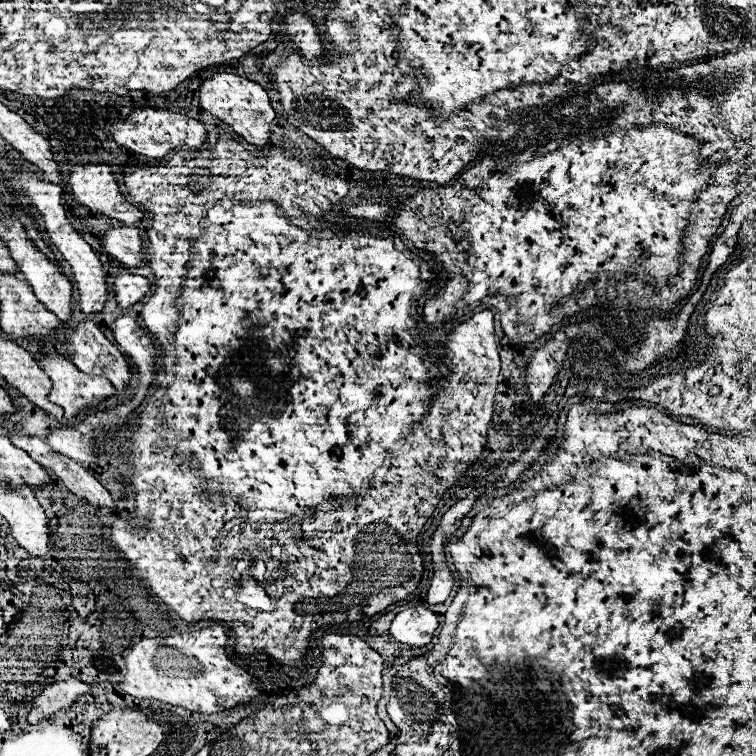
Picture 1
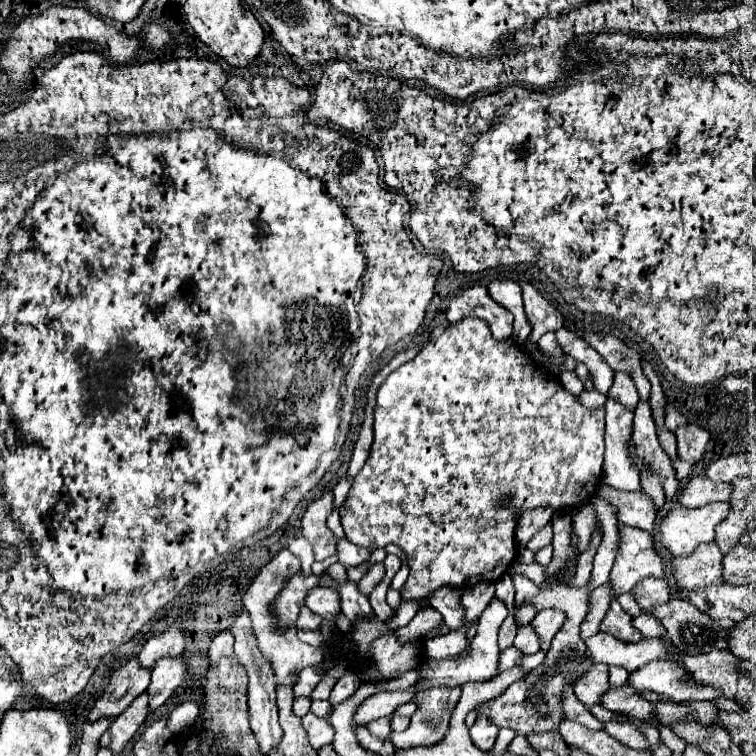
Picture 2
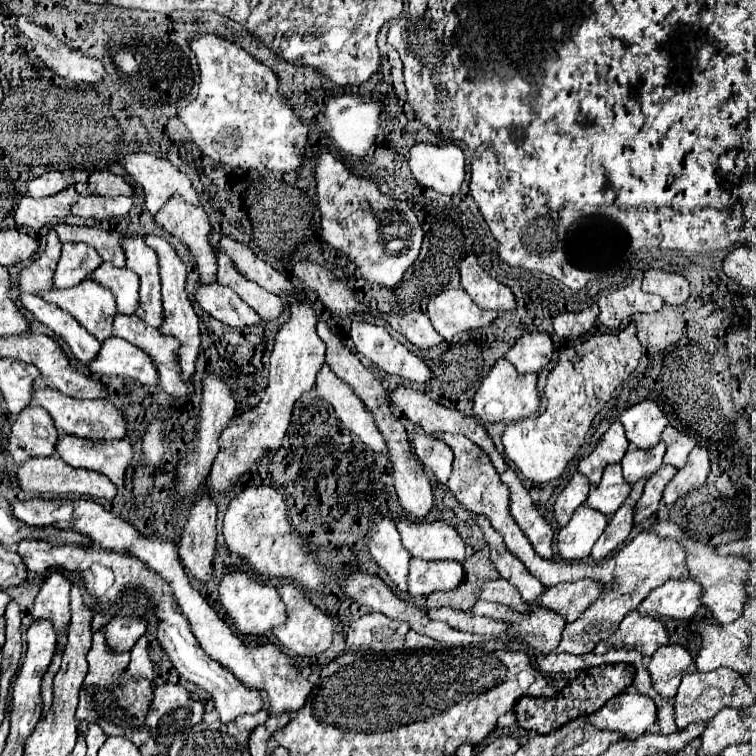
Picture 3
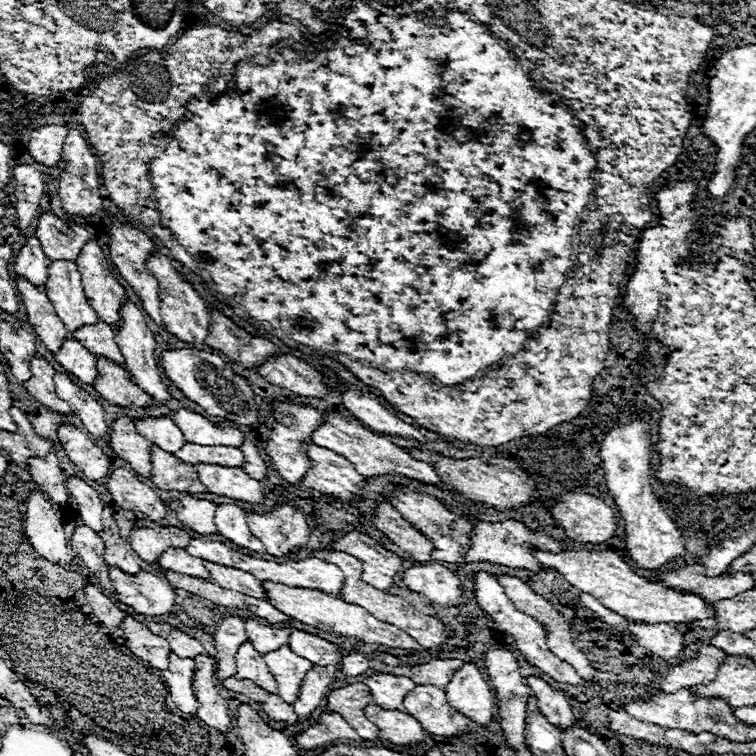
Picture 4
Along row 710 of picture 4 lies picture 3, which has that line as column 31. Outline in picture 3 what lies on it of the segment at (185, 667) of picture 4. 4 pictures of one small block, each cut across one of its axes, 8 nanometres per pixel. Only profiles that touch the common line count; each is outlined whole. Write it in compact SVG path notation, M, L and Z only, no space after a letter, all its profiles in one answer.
M64 170L64 172L48 172L28 184L28 196L32 198L44 198L52 196L64 188L70 188L78 182L88 182L88 172L84 170Z

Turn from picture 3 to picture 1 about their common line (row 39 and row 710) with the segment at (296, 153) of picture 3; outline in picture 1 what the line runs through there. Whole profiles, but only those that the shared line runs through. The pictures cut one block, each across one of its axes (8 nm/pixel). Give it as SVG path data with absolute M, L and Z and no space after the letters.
M218 624L178 636L144 638L134 644L126 656L128 672L118 686L134 698L152 698L192 712L214 714L230 710L252 700L256 694L260 694L260 690L256 680L246 670L228 660L224 650L226 640L228 636Z

